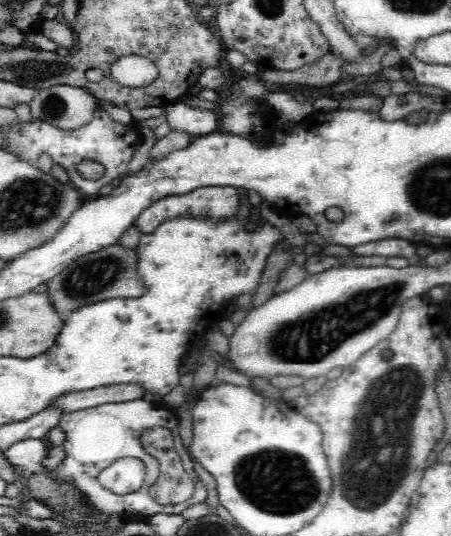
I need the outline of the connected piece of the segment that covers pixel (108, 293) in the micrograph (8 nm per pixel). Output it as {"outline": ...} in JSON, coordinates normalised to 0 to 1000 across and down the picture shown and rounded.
{"outline":[[[262,455],[200,470],[171,479],[144,504],[102,526],[104,550],[115,554],[118,573],[129,584],[146,578],[162,582],[175,573],[204,569],[222,560],[310,554],[317,534],[302,509],[304,491],[302,465],[275,463]]]}

